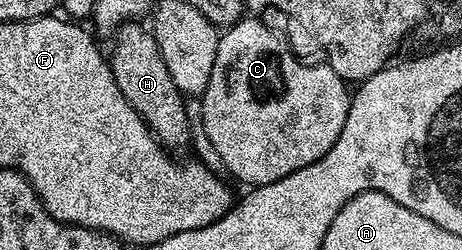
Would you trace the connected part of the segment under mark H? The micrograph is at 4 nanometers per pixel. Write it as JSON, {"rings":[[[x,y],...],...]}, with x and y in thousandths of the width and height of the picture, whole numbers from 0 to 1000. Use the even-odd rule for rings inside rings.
{"rings":[[[281,88],[262,100],[242,160],[240,268],[258,360],[266,360],[266,392],[275,392],[284,424],[292,424],[314,500],[359,596],[377,600],[374,592],[392,592],[398,576],[403,588],[411,572],[403,388],[387,344],[379,344],[370,280],[361,280],[361,248],[353,248],[353,216],[329,124],[316,100],[312,112],[305,88]]]}

